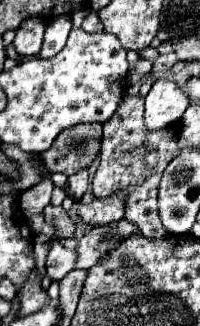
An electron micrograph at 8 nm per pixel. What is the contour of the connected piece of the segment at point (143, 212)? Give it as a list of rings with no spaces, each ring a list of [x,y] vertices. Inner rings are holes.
[[[124,95],[114,111],[114,115],[104,123],[104,137],[102,137],[102,155],[100,155],[100,167],[96,171],[94,183],[92,183],[92,191],[98,199],[102,197],[110,197],[118,191],[126,193],[124,199],[125,214],[124,219],[128,219],[130,223],[134,223],[144,237],[148,239],[162,239],[166,237],[166,229],[158,217],[158,185],[160,185],[160,177],[162,171],[168,167],[168,163],[180,153],[176,141],[178,141],[178,125],[170,125],[158,131],[148,131],[144,125],[144,99],[140,95]]]

